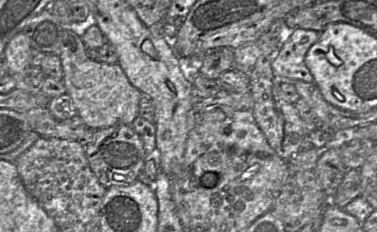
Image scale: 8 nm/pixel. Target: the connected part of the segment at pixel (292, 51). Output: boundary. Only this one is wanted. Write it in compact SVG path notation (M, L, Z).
M294 28L283 34L283 44L271 64L278 79L314 83L313 75L305 64L305 56L318 40L320 33L309 29Z

